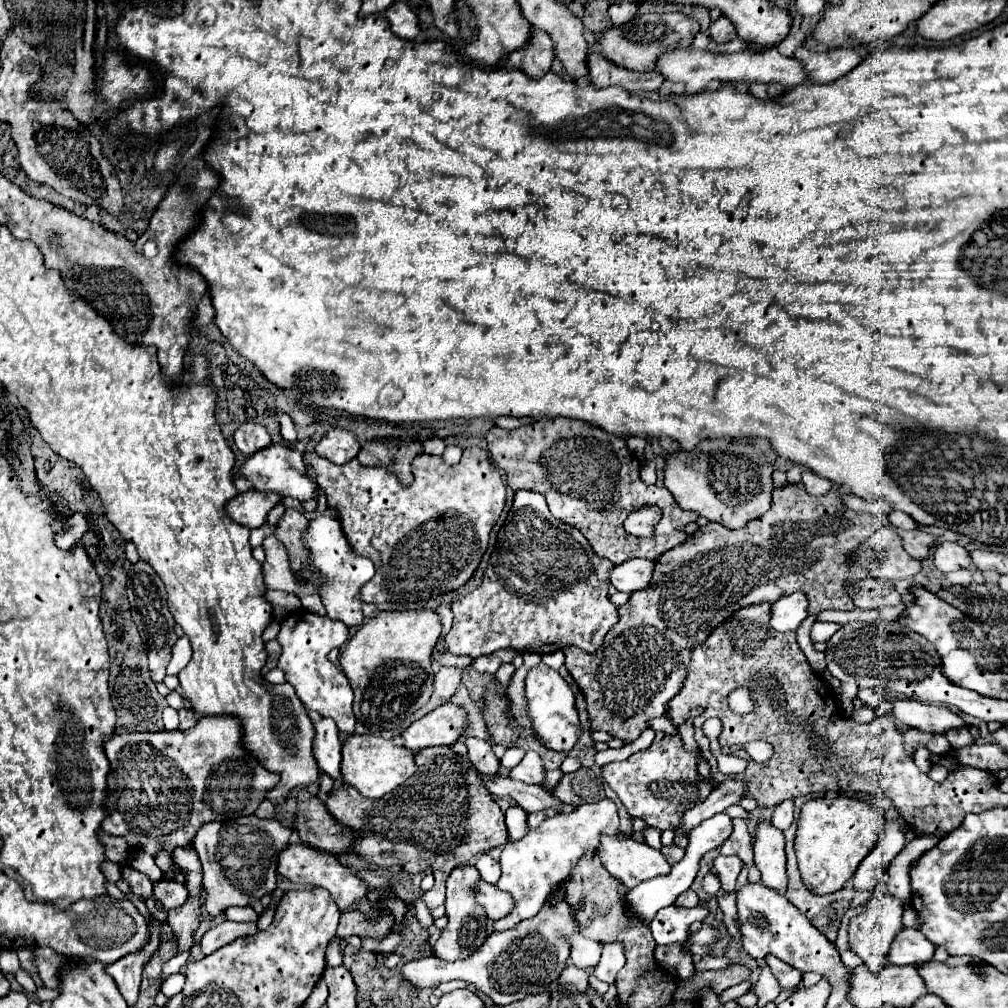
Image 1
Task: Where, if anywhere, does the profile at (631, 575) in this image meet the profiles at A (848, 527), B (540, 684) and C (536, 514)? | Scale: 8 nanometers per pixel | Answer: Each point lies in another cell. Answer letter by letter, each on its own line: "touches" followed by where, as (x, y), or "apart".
A: touches (649, 583)
B: apart
C: touches (609, 573)

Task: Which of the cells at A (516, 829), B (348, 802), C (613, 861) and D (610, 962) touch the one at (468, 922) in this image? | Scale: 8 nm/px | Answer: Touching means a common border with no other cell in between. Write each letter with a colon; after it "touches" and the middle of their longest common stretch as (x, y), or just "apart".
A: apart
B: touches (456, 866)
C: apart
D: apart

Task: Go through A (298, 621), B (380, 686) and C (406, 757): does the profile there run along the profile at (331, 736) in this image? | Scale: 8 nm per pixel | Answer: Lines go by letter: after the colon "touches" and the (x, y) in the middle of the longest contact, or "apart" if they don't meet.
A: touches (333, 722)
B: apart
C: touches (340, 763)

